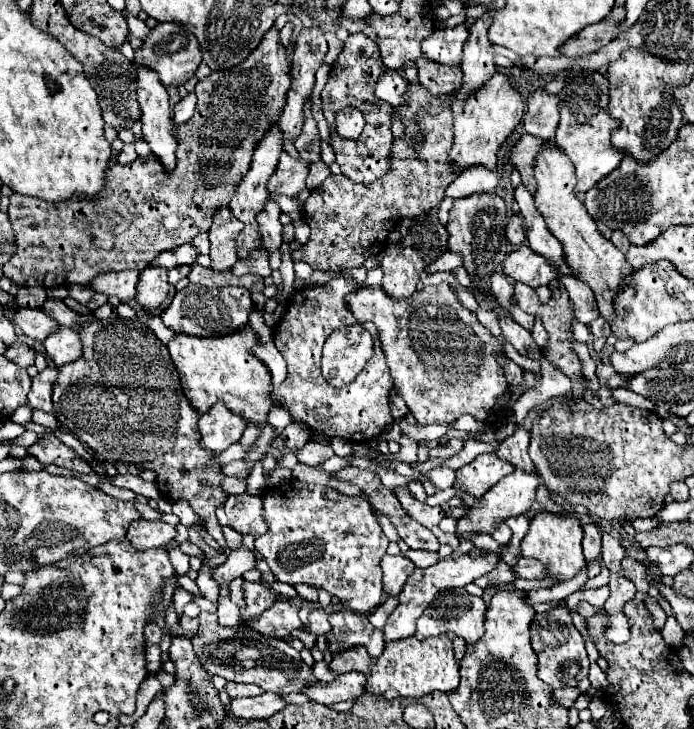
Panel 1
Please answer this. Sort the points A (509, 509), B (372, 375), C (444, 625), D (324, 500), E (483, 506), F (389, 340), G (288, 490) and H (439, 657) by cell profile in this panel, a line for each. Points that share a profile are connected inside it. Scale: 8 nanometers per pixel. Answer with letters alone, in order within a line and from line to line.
A E
B
C
D G
F
H

